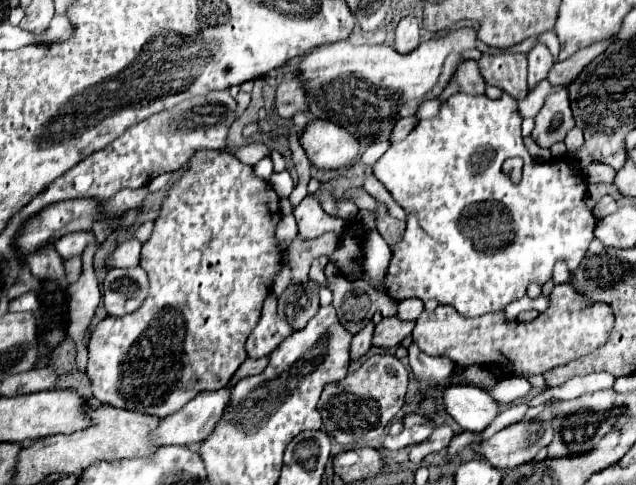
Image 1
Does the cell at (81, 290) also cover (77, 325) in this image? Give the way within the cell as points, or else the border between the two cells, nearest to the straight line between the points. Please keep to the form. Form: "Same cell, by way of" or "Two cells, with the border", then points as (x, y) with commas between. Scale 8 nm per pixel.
Same cell, by way of (84, 308)

